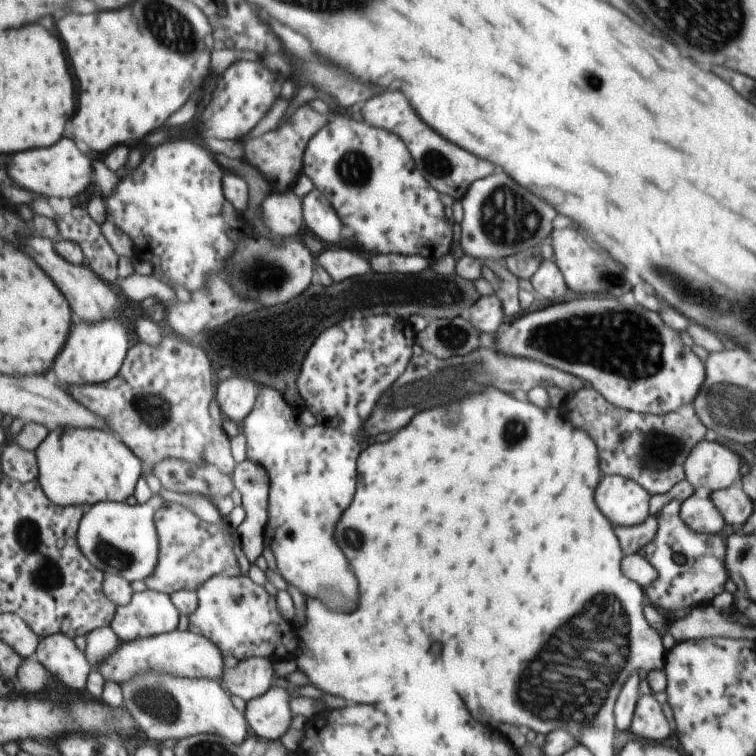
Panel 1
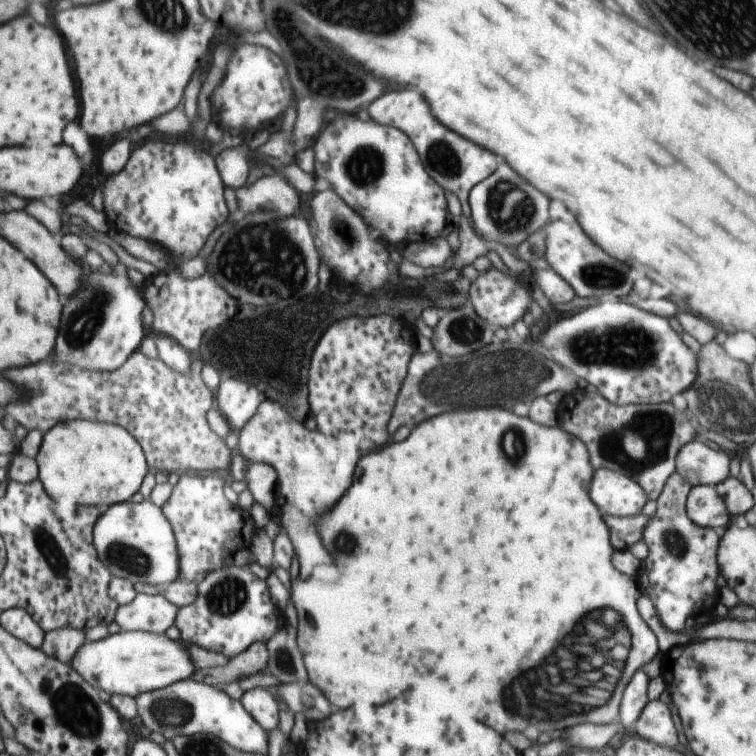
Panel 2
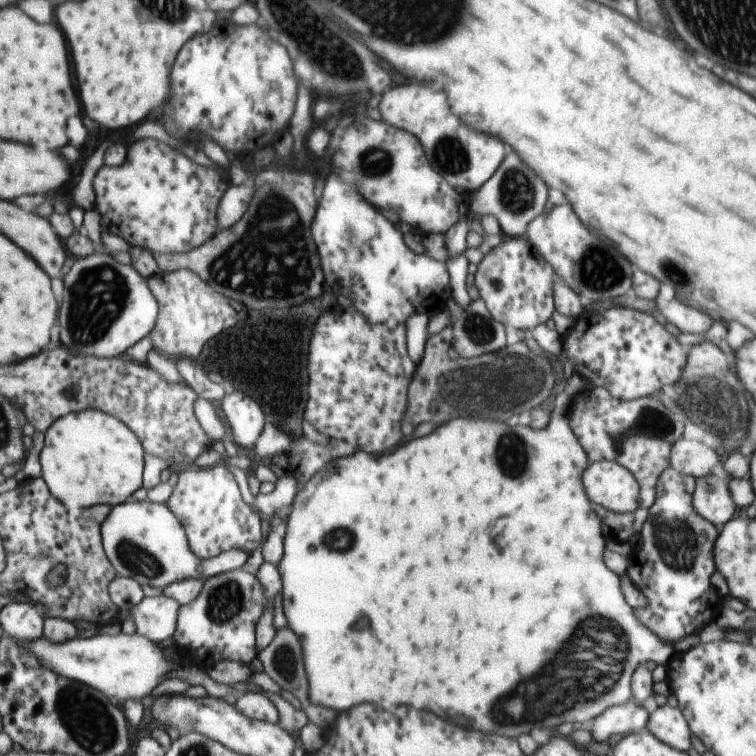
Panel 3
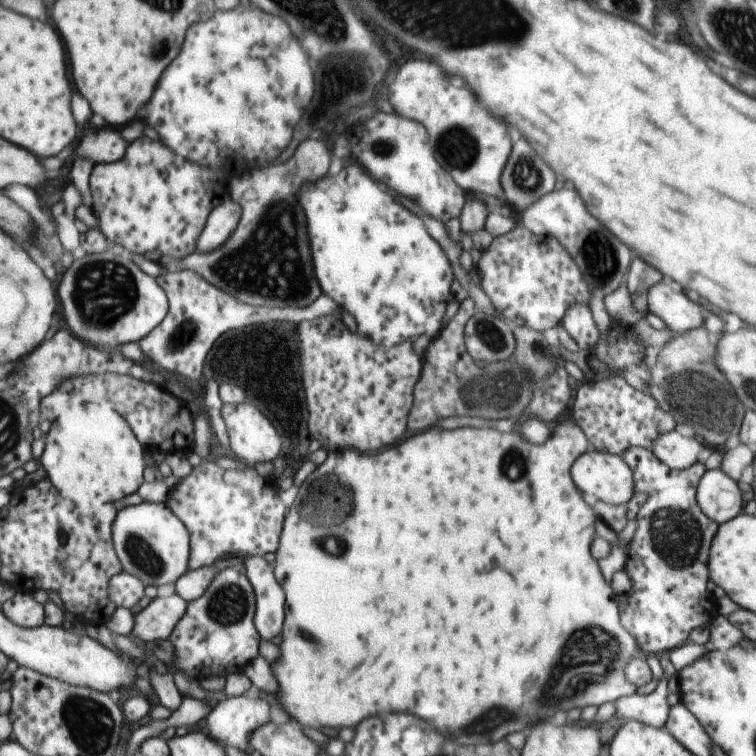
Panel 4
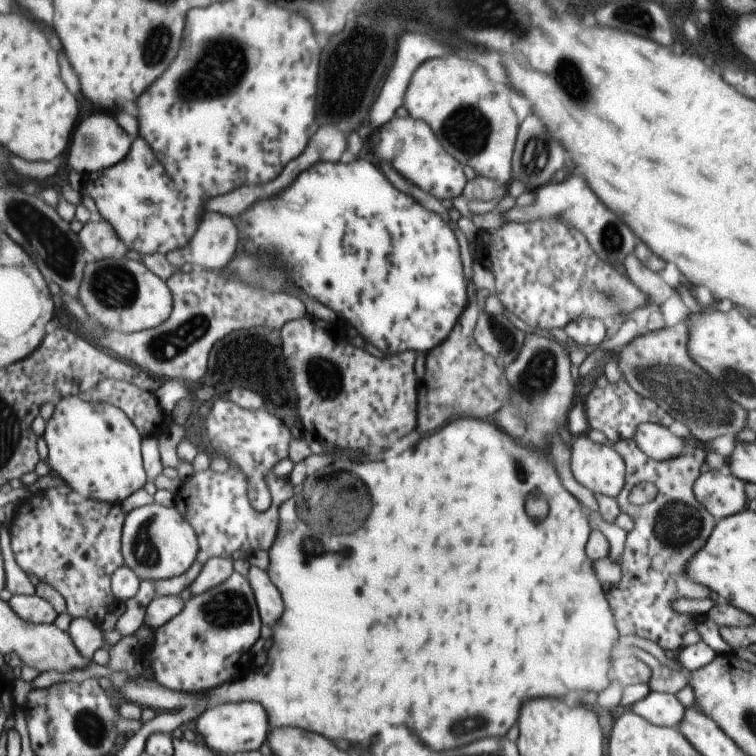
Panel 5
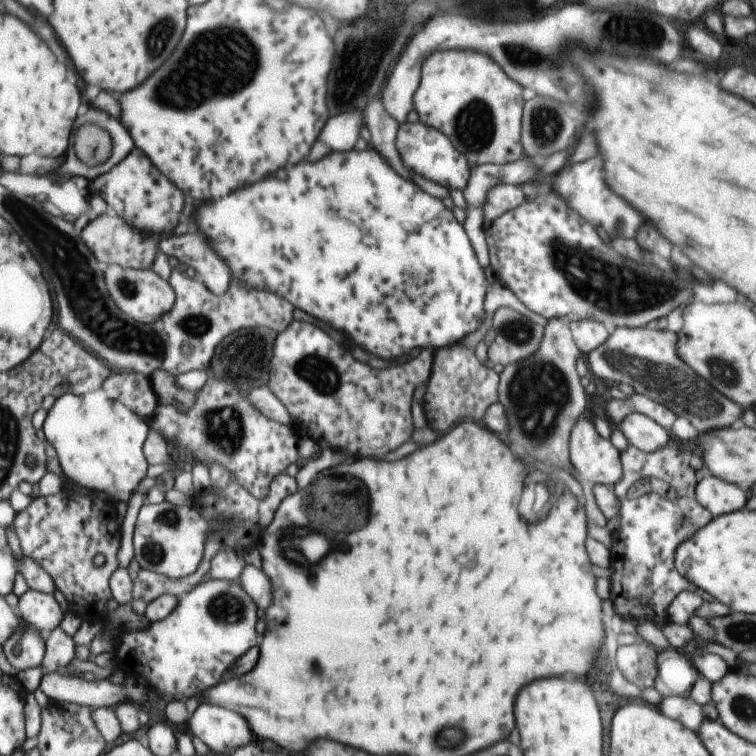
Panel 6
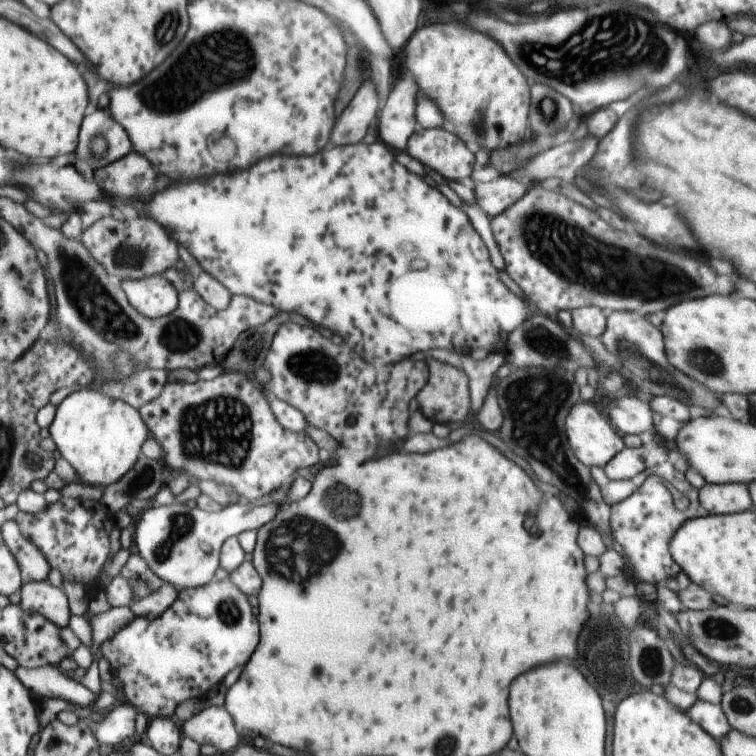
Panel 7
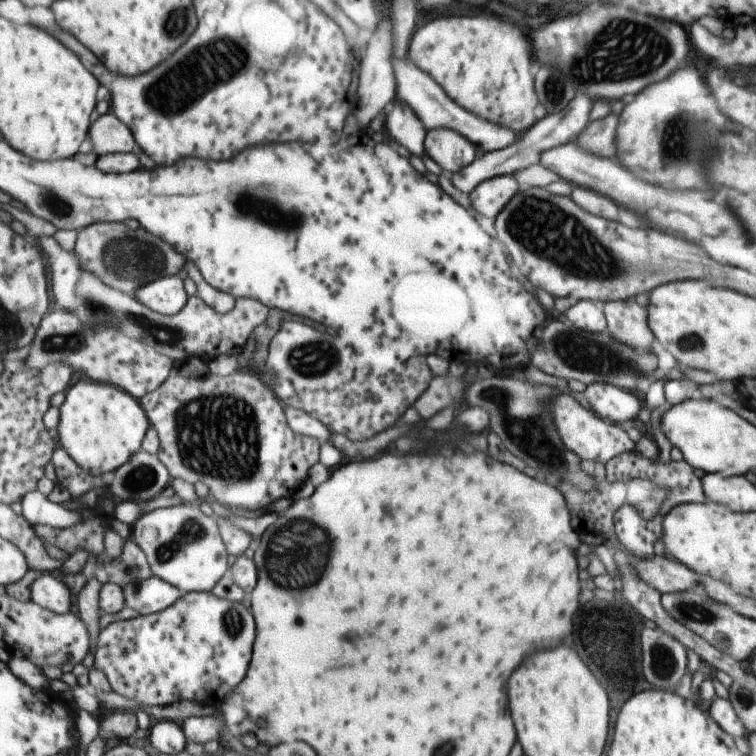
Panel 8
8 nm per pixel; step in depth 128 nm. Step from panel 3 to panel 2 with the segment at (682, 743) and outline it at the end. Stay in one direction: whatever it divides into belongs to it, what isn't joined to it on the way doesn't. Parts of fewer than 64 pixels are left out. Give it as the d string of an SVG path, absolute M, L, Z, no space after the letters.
M663 698L651 700L649 704L643 706L642 714L639 714L632 733L659 746L672 749L680 747L679 738L677 738L678 732L673 726Z

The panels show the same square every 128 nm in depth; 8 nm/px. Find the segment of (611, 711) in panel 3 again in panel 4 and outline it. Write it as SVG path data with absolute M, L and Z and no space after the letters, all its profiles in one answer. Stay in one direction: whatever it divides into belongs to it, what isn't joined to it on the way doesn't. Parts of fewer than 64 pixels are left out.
M667 655L659 656L659 666L663 670L663 676L658 681L656 688L647 695L637 693L619 697L614 700L614 719L633 720L647 726L661 728L669 716L669 704L667 704L667 683L676 670L673 668Z

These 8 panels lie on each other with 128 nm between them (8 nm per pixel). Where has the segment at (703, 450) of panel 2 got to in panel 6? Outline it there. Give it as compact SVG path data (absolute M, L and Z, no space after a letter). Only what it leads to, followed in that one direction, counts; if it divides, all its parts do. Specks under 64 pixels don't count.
M629 414L618 430L628 444L645 453L655 452L670 443L668 431L643 414Z

